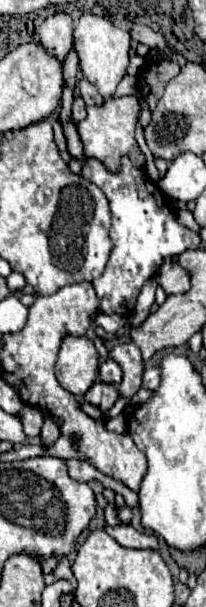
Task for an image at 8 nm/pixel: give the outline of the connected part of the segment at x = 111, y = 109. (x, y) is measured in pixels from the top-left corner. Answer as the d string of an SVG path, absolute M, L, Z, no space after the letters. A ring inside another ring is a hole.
M112 97L112 99L106 99L102 105L86 107L86 111L88 111L86 119L76 123L86 157L94 157L102 161L110 171L116 171L120 167L120 157L128 155L134 165L144 169L146 159L134 139L134 127L140 113L140 101L136 97Z

